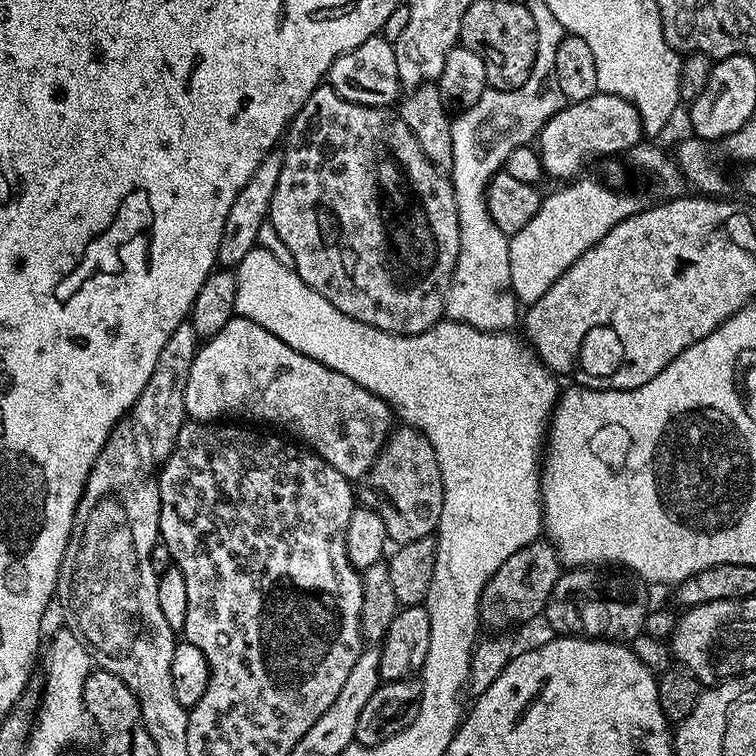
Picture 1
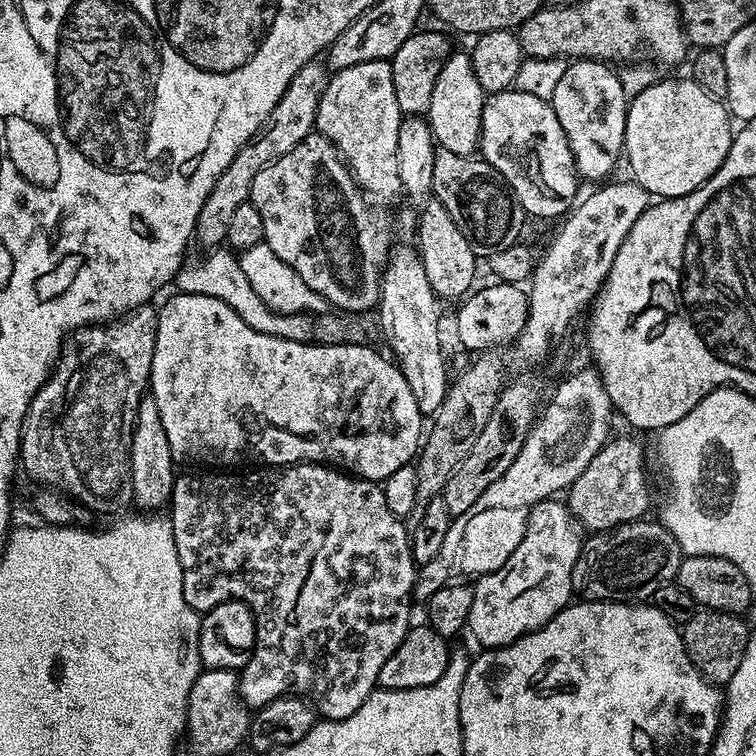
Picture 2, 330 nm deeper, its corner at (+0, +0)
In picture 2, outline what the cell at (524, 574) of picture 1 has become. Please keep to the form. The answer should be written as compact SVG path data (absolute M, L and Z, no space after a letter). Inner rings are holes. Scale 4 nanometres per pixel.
M628 436L609 439L598 454L578 474L566 492L568 509L576 517L577 525L589 533L608 532L631 520L641 519L652 504L652 492L648 489L648 476L644 473L644 448Z

